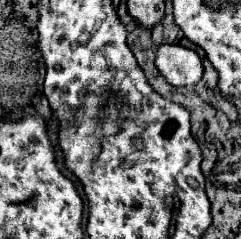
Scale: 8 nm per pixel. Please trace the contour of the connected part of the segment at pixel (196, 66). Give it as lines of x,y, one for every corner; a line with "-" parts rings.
162,44
156,54
156,66
160,74
172,86
194,86
202,80
202,60
200,56
184,46
176,44

